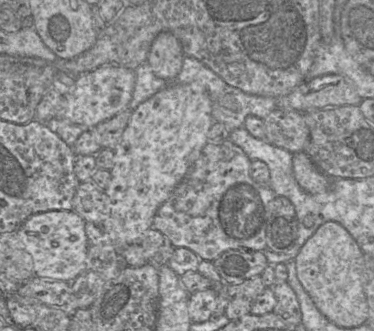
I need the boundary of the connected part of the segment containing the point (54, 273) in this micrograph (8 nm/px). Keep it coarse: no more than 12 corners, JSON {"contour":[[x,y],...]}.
{"contour":[[31,215],[16,231],[35,274],[73,282],[86,267],[86,221]]}

